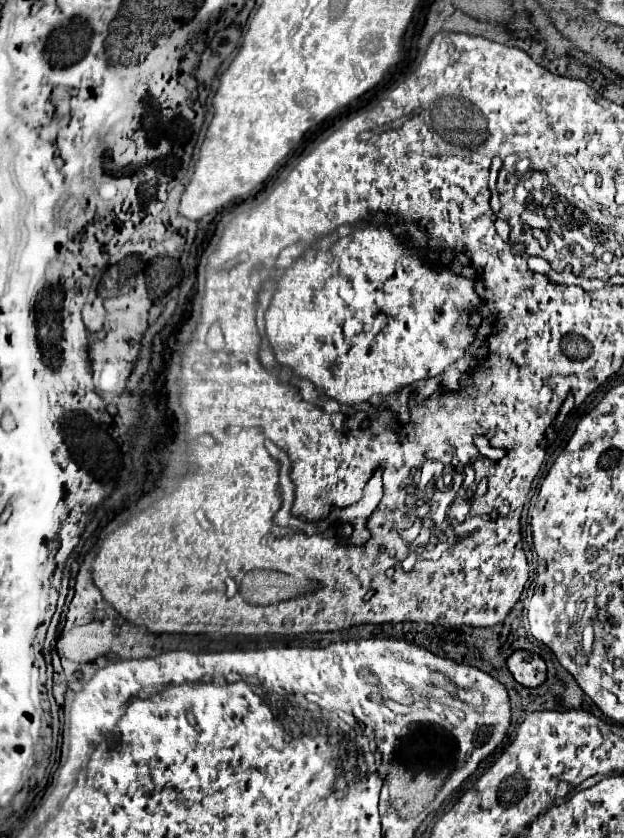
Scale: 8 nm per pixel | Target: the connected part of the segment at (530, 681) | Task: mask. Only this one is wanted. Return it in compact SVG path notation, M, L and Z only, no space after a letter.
M527 650L513 652L507 660L507 666L509 666L513 678L527 688L537 688L547 678L545 660L541 656L527 652Z

